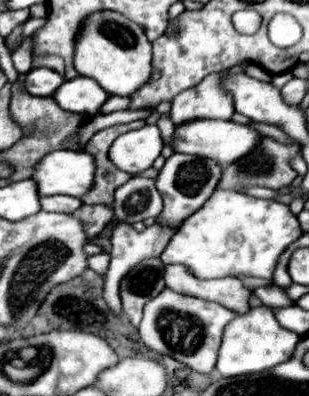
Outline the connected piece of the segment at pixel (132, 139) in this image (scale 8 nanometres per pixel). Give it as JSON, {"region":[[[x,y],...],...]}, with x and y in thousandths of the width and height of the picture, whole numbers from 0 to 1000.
{"region":[[[469,313],[463,323],[405,333],[353,374],[353,404],[398,434],[437,444],[495,419],[502,399],[521,389],[528,354],[515,323]]]}

